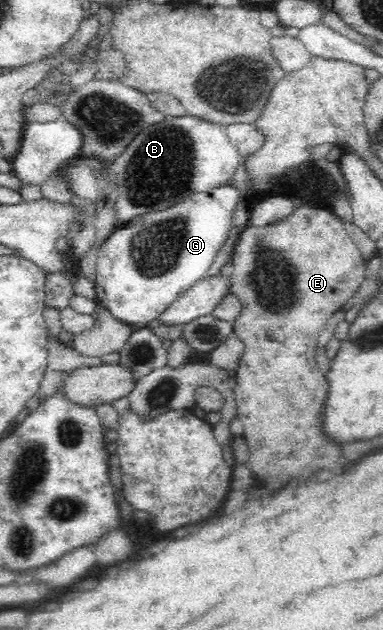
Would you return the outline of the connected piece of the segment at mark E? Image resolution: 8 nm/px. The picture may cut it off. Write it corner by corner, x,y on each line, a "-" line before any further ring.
306,204
302,207
295,208
295,213
289,219
285,219
285,221
277,222
267,227
244,228
235,246
235,253
231,259
232,279
235,279
232,285
232,293
240,296
243,302
243,311
237,318
237,321
232,324
232,327
246,345
245,353
241,357
236,369
238,381
235,386
238,405
236,417
243,424
242,433
245,434
250,447
250,455
247,461
248,466
252,470
253,476
259,477
259,479
289,479
293,475
301,475
301,471
305,467
333,469
337,457
341,455
341,447
337,445
336,438
332,435
332,432
328,431
328,395
330,385
328,384
327,375
320,370
317,362
316,351
318,347
316,343
318,341
318,335
326,326
329,317
342,308
343,303
355,293
355,289
363,281
363,273
366,269
367,261
361,255
359,248
353,243
353,240
339,221
329,207
327,209
313,208

